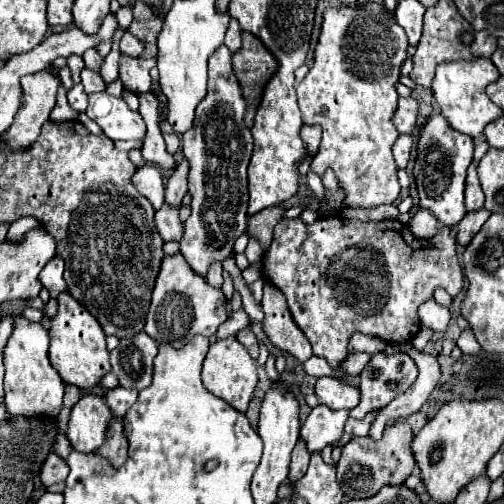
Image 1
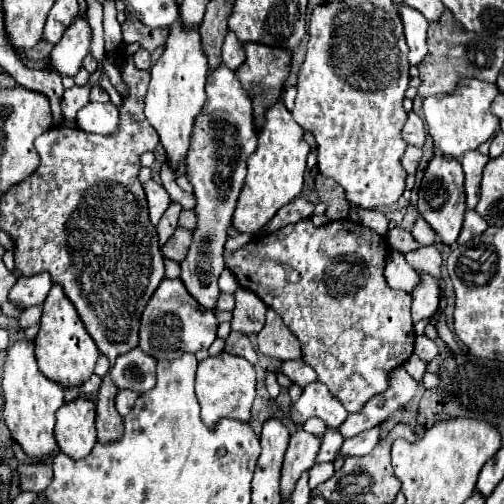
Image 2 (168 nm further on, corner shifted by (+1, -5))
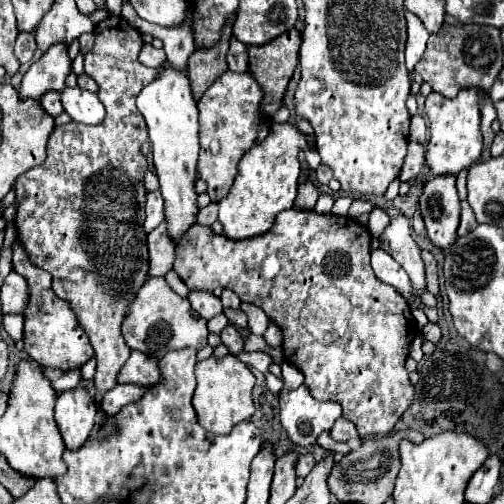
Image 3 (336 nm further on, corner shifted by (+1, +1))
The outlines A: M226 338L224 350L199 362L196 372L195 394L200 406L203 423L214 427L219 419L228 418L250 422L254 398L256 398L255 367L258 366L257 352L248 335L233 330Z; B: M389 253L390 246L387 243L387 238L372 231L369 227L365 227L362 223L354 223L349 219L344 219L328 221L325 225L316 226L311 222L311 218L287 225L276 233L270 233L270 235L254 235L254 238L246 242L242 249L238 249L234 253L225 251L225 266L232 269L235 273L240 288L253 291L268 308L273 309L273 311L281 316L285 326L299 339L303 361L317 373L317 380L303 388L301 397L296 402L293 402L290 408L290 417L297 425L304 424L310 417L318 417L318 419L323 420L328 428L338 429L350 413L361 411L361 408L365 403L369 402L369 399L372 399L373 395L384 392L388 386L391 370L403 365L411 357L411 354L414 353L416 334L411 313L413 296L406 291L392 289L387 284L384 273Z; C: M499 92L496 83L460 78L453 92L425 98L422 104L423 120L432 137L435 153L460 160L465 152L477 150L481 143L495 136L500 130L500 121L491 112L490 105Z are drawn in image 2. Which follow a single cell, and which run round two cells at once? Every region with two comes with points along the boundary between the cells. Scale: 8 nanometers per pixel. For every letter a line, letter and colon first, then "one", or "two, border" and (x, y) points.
A: two, border (224, 350), (246, 358), (255, 366)
B: two, border (317, 380), (320, 380), (350, 412)
C: one

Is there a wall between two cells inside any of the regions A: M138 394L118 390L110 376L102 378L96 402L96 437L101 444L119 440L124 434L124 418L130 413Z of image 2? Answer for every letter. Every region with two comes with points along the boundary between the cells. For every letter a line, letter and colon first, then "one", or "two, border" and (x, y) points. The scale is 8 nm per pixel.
A: two, border (118, 390), (113, 404), (116, 411), (123, 418)

